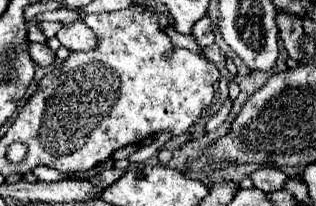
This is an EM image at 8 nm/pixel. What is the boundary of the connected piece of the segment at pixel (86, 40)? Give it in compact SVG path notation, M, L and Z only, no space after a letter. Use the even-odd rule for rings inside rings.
M82 19L78 23L62 25L56 37L70 51L92 51L98 47L98 37L82 23Z

